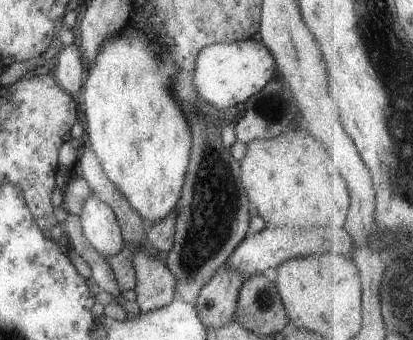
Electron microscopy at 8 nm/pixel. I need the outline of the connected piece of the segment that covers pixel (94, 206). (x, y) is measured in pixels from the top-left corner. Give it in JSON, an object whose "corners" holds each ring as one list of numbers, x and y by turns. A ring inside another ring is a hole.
{"corners":[[90,195,84,201,79,217,84,237,105,258,114,257,126,248,122,229,120,229,114,210,108,207,98,195]]}

